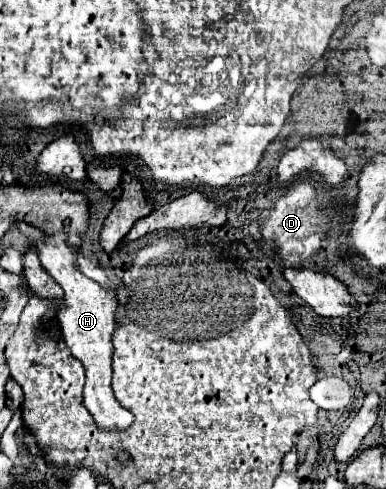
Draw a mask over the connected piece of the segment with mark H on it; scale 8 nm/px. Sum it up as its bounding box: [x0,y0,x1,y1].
[35,232,133,430]

